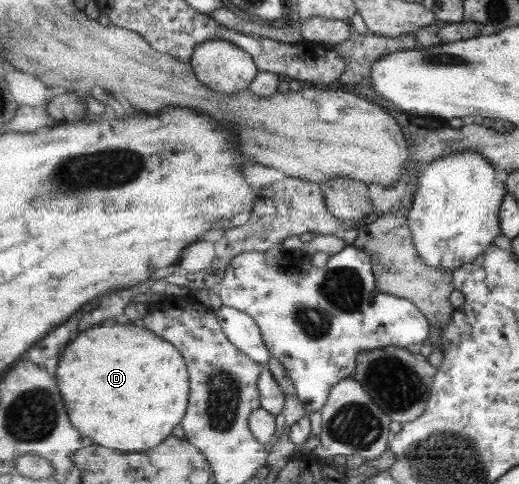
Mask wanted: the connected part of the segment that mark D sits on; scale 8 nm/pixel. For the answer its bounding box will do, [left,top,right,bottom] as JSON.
[55,319,189,452]

